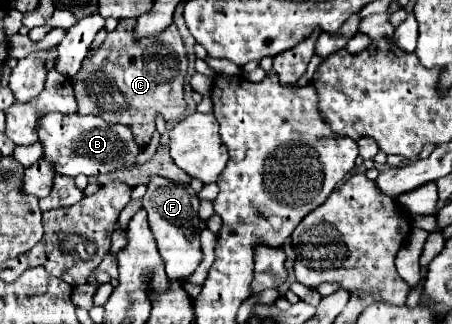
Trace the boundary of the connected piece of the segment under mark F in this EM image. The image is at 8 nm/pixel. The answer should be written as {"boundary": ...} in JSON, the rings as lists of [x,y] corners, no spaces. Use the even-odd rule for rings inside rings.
{"boundary":[[[155,176],[147,184],[147,192],[143,196],[143,208],[149,214],[149,226],[155,236],[159,254],[165,262],[165,272],[169,280],[185,280],[195,272],[199,262],[203,260],[203,252],[199,246],[197,228],[201,224],[199,218],[199,196],[189,184],[171,182],[167,178]]]}

